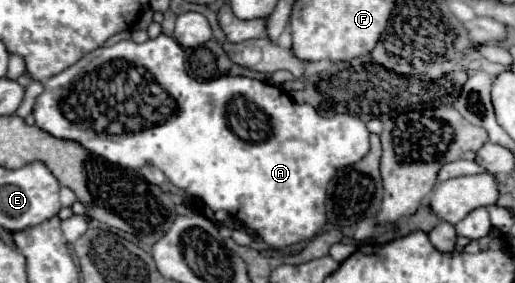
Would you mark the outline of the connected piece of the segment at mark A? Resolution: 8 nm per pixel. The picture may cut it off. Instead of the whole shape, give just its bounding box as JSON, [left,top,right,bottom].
[32,33,370,249]

